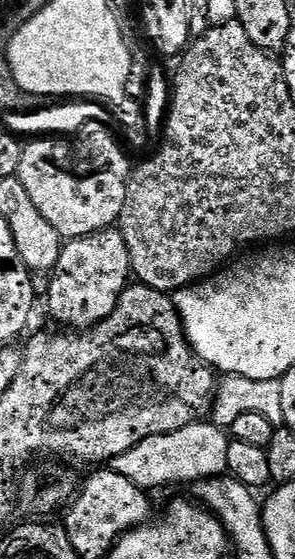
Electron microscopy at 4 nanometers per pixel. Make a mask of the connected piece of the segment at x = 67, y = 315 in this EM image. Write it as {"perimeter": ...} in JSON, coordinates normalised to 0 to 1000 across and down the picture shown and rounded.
{"perimeter":[[[386,406],[356,408],[346,415],[319,415],[258,429],[231,429],[200,456],[200,476],[169,496],[173,510],[159,515],[159,551],[193,578],[214,580],[227,590],[292,590],[319,587],[383,555],[403,538],[403,528],[437,512],[447,499],[437,440],[424,440],[424,426]]]}

